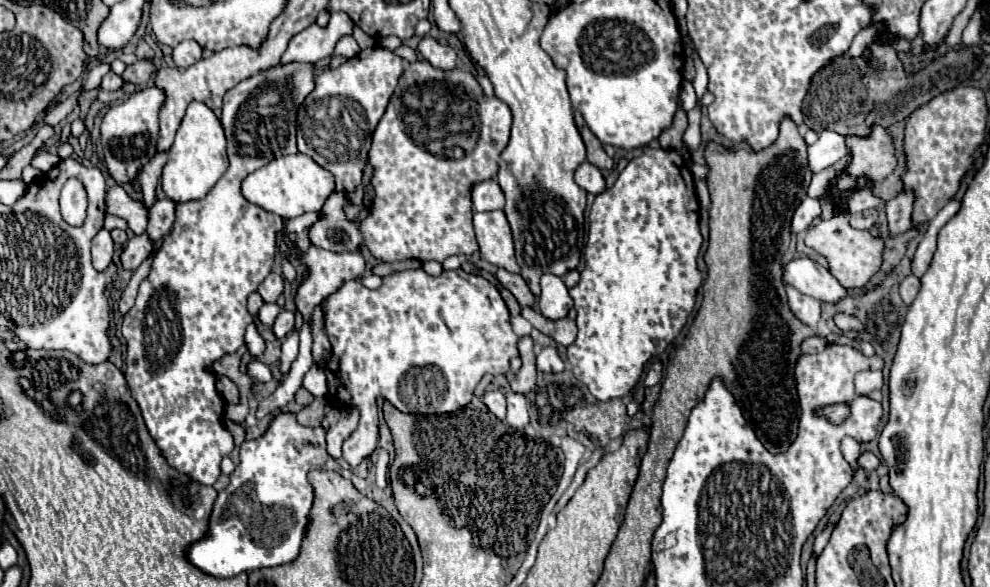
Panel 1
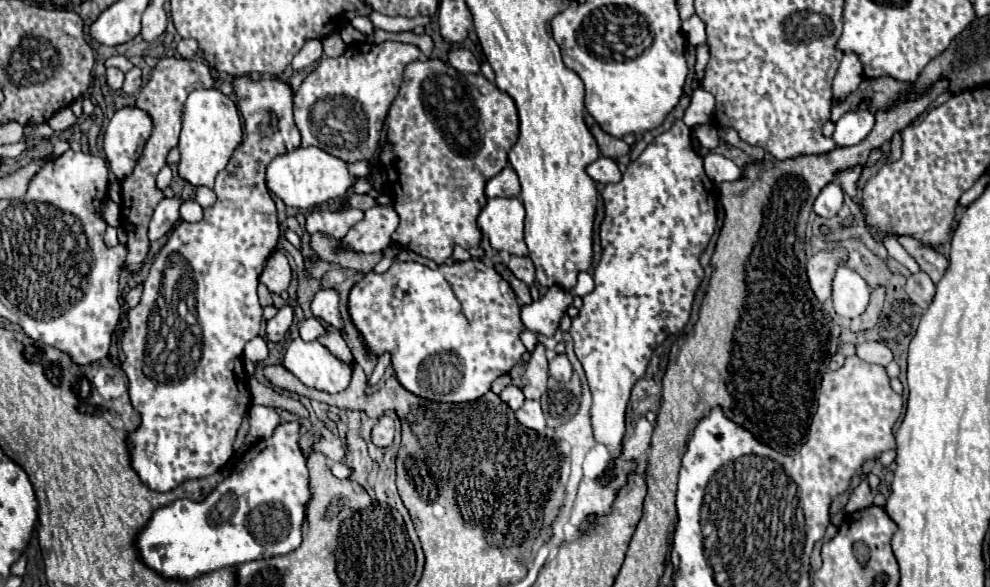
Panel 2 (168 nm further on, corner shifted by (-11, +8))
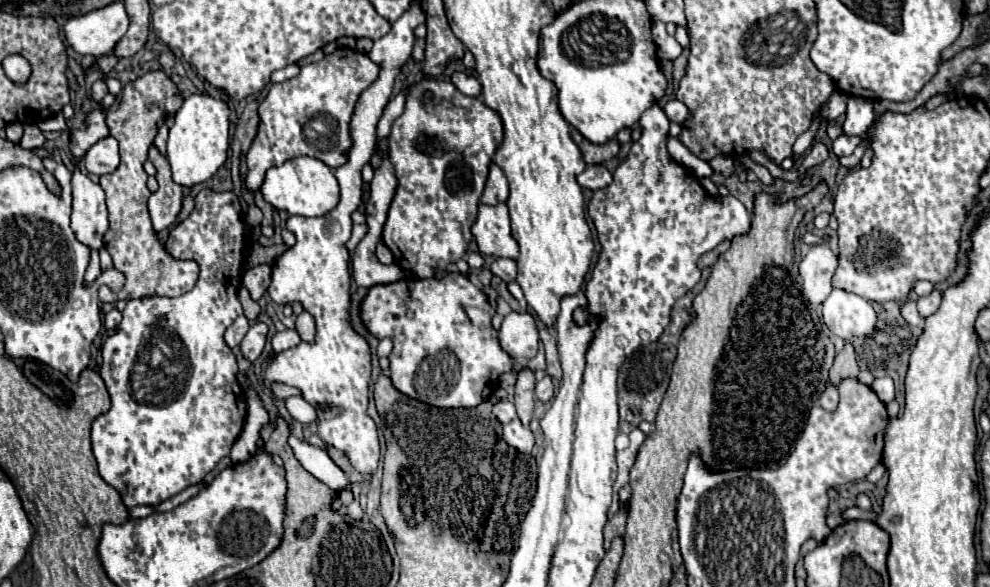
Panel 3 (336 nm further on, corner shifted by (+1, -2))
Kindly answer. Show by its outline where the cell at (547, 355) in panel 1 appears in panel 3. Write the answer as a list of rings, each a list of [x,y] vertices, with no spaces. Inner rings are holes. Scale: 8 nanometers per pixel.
[[[546,374],[542,380],[536,382],[536,396],[542,400],[542,402],[548,402],[554,398],[554,384],[552,384],[552,378]]]

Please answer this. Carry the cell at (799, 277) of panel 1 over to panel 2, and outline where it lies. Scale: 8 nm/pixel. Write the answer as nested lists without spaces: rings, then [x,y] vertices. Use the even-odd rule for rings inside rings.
[[[840,266],[834,276],[832,286],[834,310],[838,316],[856,318],[864,314],[870,300],[870,286],[848,266]]]

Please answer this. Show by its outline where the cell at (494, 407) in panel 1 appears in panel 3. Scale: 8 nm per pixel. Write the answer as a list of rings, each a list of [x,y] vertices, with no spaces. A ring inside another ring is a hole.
[[[508,400],[496,402],[496,404],[492,406],[492,412],[494,412],[494,416],[496,416],[502,424],[508,424],[510,420],[516,418],[516,408],[514,408],[514,404],[508,402]]]

